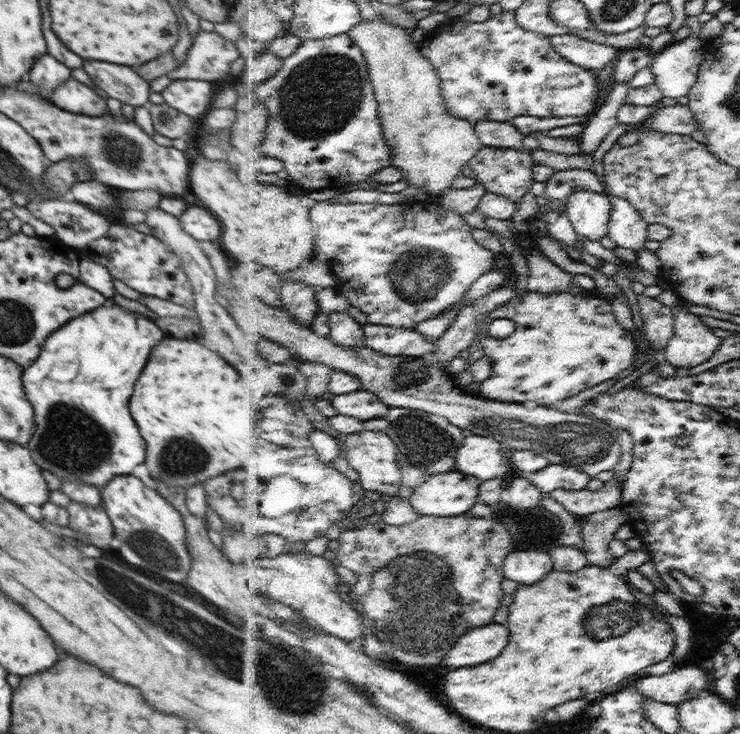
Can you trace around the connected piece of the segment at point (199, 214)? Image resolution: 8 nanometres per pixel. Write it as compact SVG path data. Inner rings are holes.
M192 206L185 210L179 218L181 227L192 238L198 241L210 240L219 242L221 236L221 223L215 215L204 208Z

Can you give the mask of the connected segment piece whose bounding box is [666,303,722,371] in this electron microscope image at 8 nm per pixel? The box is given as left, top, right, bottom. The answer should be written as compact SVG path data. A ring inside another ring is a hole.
M684 303L674 307L677 333L667 348L669 362L682 371L706 362L719 349L721 338L705 325Z

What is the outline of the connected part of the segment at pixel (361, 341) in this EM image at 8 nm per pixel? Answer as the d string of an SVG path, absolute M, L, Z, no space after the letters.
M346 307L338 312L326 312L331 316L331 338L342 346L367 346L365 326L352 317Z

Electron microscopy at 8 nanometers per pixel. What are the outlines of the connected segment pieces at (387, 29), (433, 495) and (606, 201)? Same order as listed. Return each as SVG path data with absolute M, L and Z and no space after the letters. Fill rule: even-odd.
M379 18L360 23L350 33L362 46L370 67L387 139L395 153L394 164L404 171L405 180L409 185L425 188L429 195L444 196L453 189L454 180L462 174L464 166L485 147L476 124L451 113L447 99L443 95L443 79L439 70L434 67L428 56L424 55L423 49L408 28Z
M452 470L435 474L411 497L420 514L430 516L460 516L469 513L481 497L481 478Z
M581 188L568 199L567 216L570 218L578 236L583 235L593 241L602 240L611 232L611 214L614 206L609 195L598 193L595 190Z

